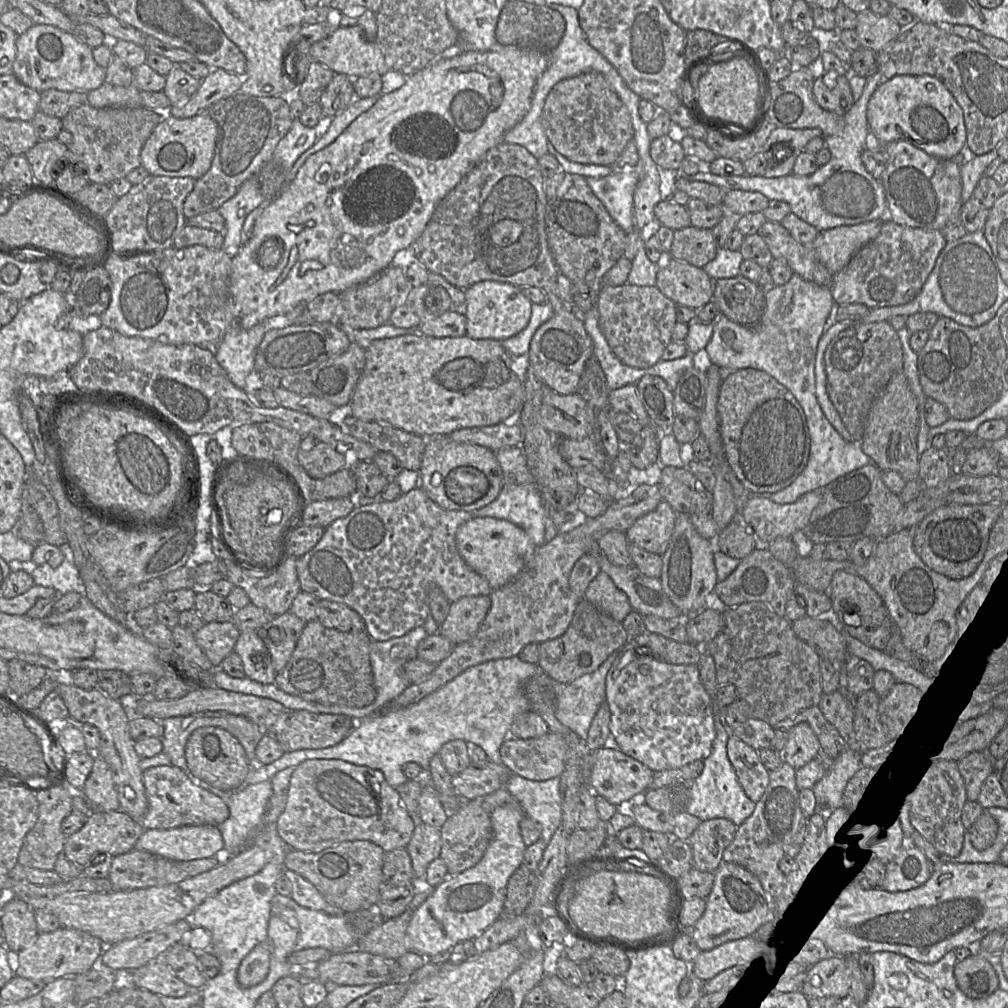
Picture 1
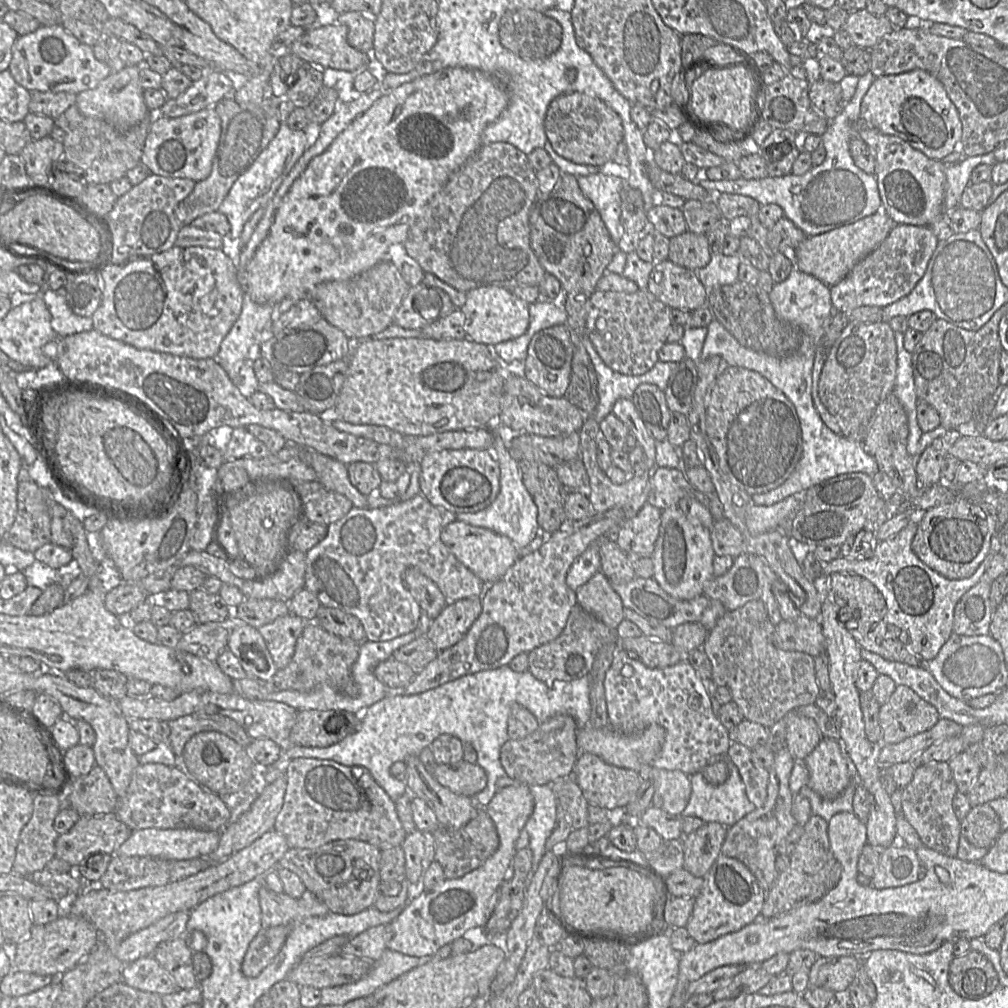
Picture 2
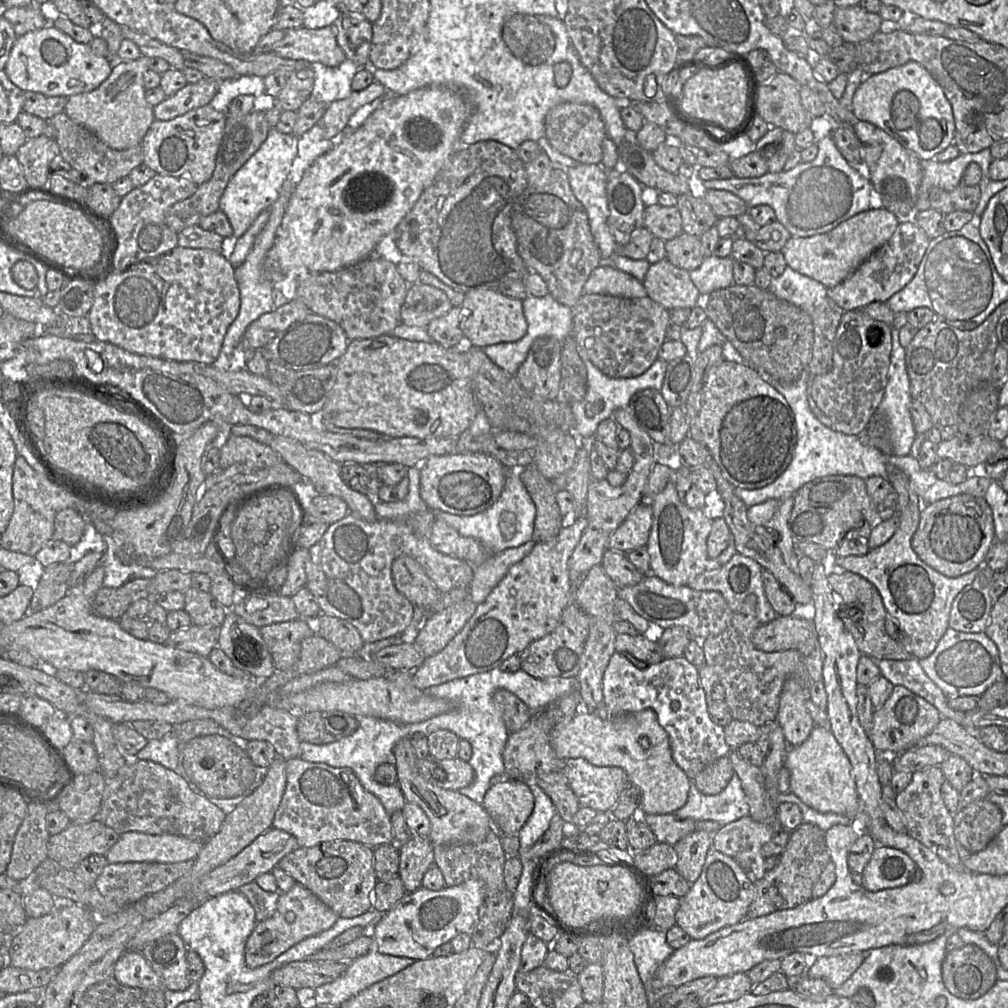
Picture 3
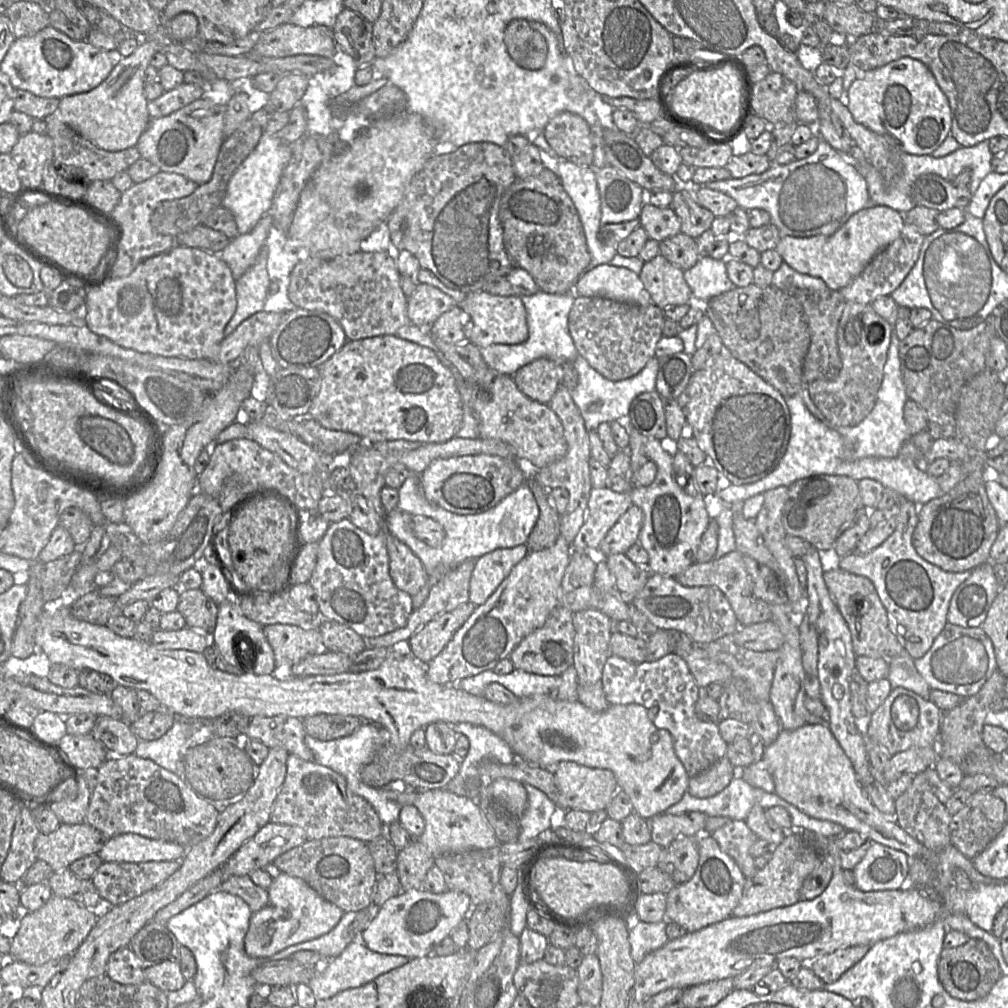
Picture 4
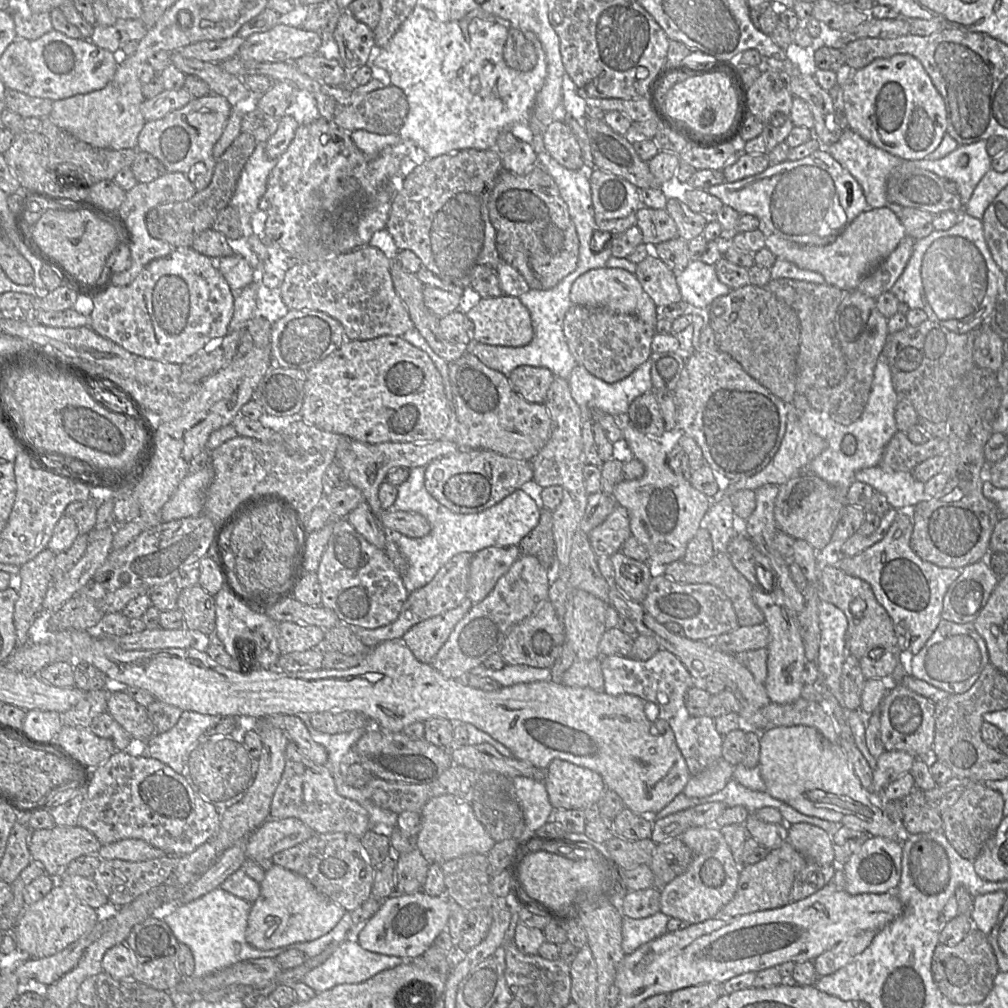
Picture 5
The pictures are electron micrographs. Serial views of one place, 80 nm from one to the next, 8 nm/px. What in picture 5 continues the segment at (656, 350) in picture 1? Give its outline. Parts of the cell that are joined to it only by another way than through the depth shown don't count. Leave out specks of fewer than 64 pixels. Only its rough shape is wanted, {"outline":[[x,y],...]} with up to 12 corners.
{"outline":[[572,304],[564,334],[576,362],[615,383],[652,354],[655,326]]}

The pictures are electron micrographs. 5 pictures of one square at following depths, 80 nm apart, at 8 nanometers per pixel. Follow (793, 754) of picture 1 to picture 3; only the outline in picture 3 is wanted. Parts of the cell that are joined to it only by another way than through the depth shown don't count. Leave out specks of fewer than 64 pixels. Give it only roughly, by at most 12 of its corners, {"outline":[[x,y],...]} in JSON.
{"outline":[[789,677],[777,721],[788,746],[816,726],[805,706],[808,691]]}

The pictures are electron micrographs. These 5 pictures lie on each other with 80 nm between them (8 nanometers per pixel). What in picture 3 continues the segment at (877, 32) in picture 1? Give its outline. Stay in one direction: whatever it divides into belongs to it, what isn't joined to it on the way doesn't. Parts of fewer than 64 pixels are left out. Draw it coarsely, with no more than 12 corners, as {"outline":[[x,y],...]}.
{"outline":[[859,5],[837,7],[833,25],[860,44],[887,26]]}

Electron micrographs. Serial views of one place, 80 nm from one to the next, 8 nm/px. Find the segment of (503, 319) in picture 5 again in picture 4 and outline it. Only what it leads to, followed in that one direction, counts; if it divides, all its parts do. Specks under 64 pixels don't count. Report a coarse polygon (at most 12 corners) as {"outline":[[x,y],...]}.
{"outline":[[476,291],[456,306],[479,348],[528,339],[519,296]]}

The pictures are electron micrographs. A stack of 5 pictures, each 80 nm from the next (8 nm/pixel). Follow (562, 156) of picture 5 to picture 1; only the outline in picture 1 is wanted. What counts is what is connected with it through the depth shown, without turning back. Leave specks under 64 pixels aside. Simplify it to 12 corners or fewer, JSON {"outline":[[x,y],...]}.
{"outline":[[598,71],[556,83],[542,125],[560,154],[612,165],[634,137]]}

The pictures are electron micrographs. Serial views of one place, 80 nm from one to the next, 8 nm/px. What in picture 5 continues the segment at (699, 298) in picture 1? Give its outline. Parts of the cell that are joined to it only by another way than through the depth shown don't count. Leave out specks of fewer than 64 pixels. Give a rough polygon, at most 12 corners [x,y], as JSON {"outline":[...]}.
{"outline":[[653,252],[635,276],[656,306],[682,300],[676,272]]}

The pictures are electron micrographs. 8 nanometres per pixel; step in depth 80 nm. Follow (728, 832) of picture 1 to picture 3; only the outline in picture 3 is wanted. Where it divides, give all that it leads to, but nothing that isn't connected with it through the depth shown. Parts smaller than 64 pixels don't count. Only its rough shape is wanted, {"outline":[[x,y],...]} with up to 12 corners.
{"outline":[[695,830],[673,847],[689,883],[701,874],[713,834]]}

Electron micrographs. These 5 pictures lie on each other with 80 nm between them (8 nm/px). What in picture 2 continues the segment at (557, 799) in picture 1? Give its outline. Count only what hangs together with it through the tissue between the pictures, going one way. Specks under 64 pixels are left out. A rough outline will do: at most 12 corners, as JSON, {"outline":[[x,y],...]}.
{"outline":[[549,784],[528,785],[533,812],[524,829],[533,854],[529,883],[556,822]]}

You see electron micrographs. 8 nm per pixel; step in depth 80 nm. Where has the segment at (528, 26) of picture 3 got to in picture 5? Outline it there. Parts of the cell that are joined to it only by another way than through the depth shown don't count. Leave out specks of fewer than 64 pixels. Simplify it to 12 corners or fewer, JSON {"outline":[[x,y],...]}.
{"outline":[[509,28],[507,63],[519,71],[537,64],[534,45],[518,28]]}

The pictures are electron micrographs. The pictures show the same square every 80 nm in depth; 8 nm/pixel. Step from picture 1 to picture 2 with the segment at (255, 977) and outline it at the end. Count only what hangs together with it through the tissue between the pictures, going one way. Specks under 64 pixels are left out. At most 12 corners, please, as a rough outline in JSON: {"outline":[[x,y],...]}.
{"outline":[[285,925],[262,928],[248,946],[243,975],[257,977],[279,953]]}

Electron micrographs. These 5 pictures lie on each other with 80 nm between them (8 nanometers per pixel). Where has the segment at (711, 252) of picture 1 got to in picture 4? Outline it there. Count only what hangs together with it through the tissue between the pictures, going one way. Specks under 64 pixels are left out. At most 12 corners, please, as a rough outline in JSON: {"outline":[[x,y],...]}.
{"outline":[[679,233],[660,255],[683,271],[700,259],[696,240]]}

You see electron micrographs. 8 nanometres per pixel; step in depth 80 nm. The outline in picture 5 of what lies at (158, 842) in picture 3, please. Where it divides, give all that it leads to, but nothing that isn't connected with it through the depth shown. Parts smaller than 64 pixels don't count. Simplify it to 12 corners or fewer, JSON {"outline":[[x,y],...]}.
{"outline":[[128,838],[101,846],[101,859],[144,861],[165,852]]}

